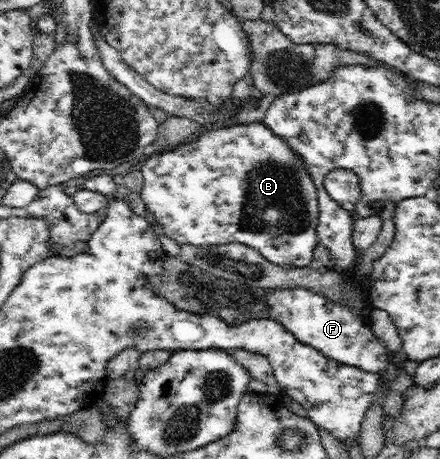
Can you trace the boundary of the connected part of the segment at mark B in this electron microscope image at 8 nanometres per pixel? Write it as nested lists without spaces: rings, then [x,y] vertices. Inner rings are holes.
[[[232,122],[226,125],[216,125],[212,130],[206,132],[202,130],[199,137],[194,142],[180,143],[178,147],[171,151],[160,151],[150,155],[146,163],[141,168],[143,174],[143,186],[140,192],[145,208],[152,212],[156,220],[164,230],[166,236],[175,240],[180,246],[214,246],[227,245],[228,243],[242,243],[256,249],[266,260],[276,263],[276,265],[293,265],[294,267],[310,266],[313,259],[313,252],[318,244],[317,224],[319,221],[319,202],[317,201],[317,188],[313,183],[313,178],[308,172],[304,161],[296,154],[291,146],[288,146],[285,138],[276,136],[270,128],[262,122],[237,123]],[[280,236],[280,244],[274,246],[274,238]]]

